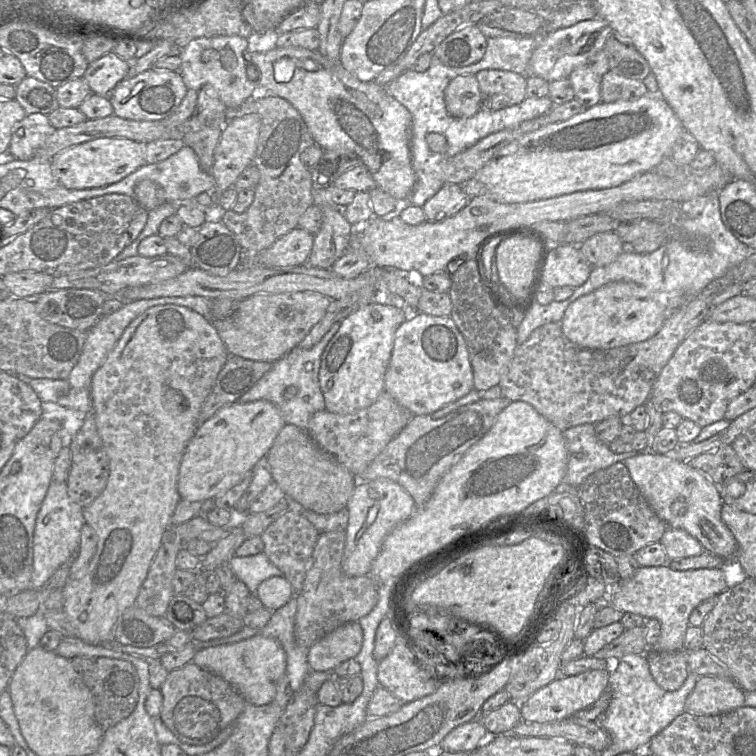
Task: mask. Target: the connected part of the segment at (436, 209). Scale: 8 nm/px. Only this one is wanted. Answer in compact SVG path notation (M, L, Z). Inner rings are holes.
M445 183L422 206L426 221L439 222L459 212L470 200L460 184Z

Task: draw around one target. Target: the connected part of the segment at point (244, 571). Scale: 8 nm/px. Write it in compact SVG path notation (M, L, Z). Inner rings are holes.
M264 552L246 557L234 555L229 565L236 579L247 586L250 595L257 595L257 588L264 580L273 576L284 576Z

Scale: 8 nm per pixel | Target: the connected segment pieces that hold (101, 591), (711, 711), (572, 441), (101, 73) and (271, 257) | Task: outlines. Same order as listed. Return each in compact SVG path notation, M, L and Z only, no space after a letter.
M175 304L158 305L147 309L127 326L116 346L109 353L106 361L92 377L90 387L92 411L94 412L97 431L109 458L110 474L102 493L91 504L83 507L85 522L93 528L97 535L97 550L89 562L85 573L78 579L68 579L62 588L64 596L63 611L67 614L76 630L76 637L85 643L101 645L113 642L113 631L118 618L125 610L135 605L141 585L146 579L152 561L162 544L164 533L172 526L171 518L175 508L182 500L178 493L177 483L184 452L198 428L198 418L201 408L211 393L218 374L226 363L227 358L228 351L211 321L185 306Z
M704 675L685 702L685 712L695 715L717 715L743 707L746 692L733 680Z
M581 424L562 432L568 462L561 483L576 487L592 473L644 452L631 450L620 454L614 453L609 444L597 438L594 424Z
M113 51L90 63L83 76L92 93L109 96L111 91L130 76L130 62L119 58Z
M295 227L276 240L271 247L259 253L259 264L265 268L307 265L313 242L313 234Z

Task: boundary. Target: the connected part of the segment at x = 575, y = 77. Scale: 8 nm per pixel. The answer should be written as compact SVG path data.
M588 64L575 68L569 79L575 93L574 98L585 108L588 109L601 102L602 76L593 72Z

